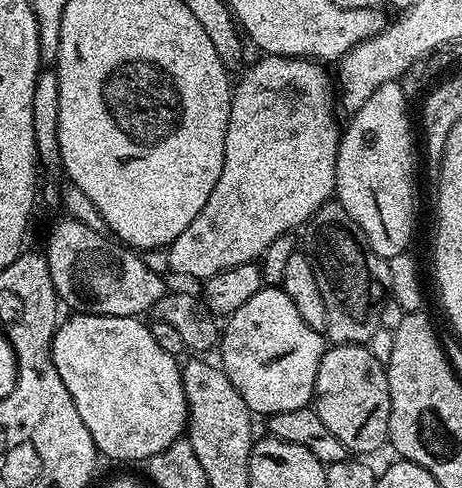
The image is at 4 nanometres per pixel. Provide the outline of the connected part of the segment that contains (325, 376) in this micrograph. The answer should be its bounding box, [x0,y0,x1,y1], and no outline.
[313,345,391,456]

